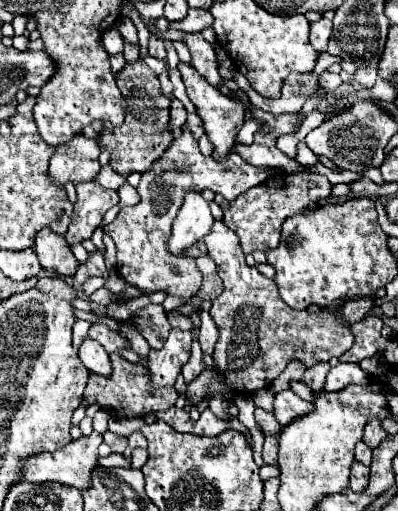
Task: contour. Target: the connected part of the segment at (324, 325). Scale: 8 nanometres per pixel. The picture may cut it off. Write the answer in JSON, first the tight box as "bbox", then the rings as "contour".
{"bbox":[205,221,351,395],"contour":[[[223,221],[213,223],[213,231],[205,237],[205,245],[209,249],[209,257],[217,265],[217,275],[225,285],[225,291],[211,303],[209,309],[219,329],[213,361],[215,369],[225,377],[233,391],[251,395],[257,389],[267,389],[279,373],[283,373],[291,359],[301,361],[305,367],[313,367],[319,361],[341,357],[347,349],[351,349],[351,325],[341,319],[341,313],[333,307],[309,313],[285,305],[275,281],[245,263],[245,253],[239,249],[239,237],[235,237]]]}

